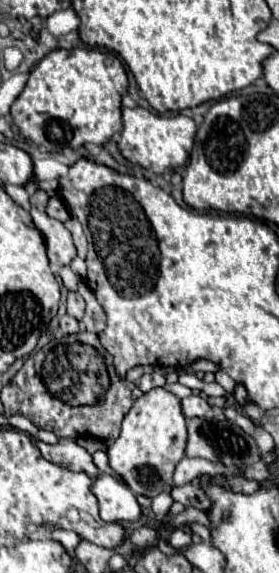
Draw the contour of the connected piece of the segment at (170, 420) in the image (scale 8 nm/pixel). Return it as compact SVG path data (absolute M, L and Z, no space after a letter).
M156 387L134 401L122 421L120 437L108 449L110 467L124 479L134 495L154 499L172 485L172 475L186 449L186 419L182 417L180 401L170 391Z

